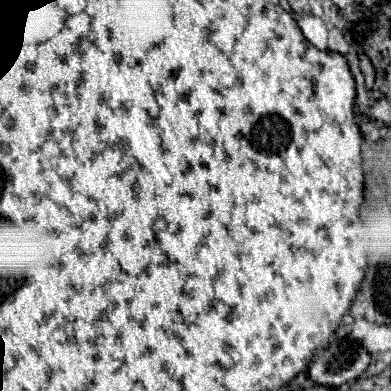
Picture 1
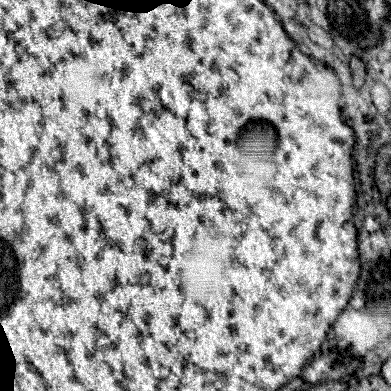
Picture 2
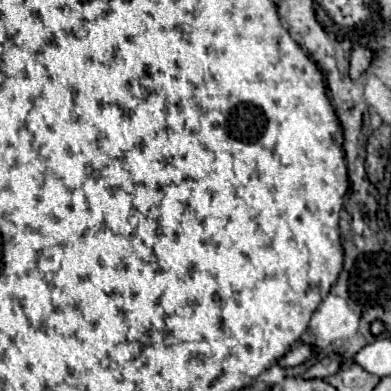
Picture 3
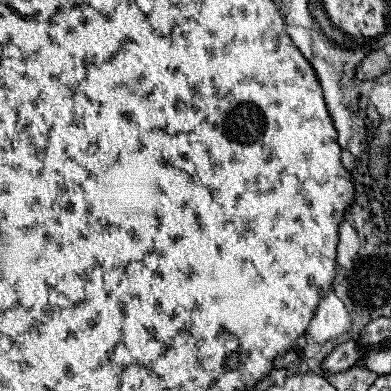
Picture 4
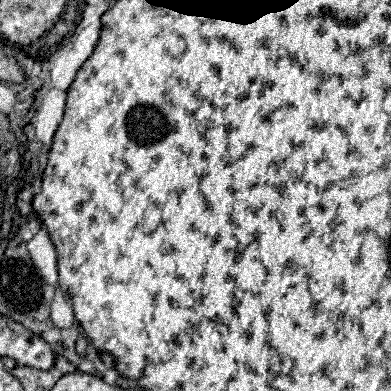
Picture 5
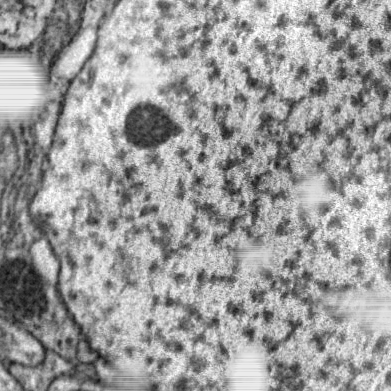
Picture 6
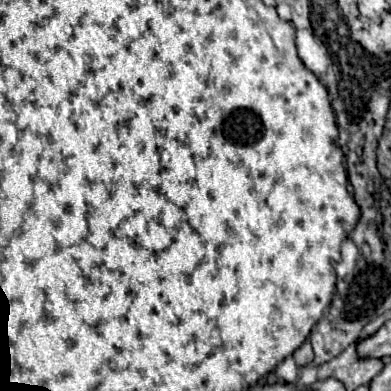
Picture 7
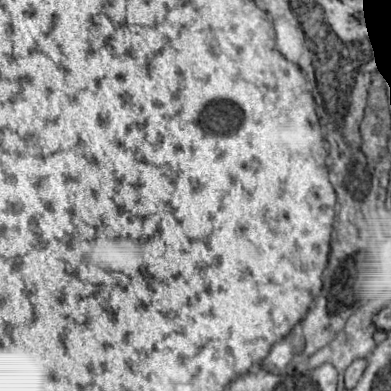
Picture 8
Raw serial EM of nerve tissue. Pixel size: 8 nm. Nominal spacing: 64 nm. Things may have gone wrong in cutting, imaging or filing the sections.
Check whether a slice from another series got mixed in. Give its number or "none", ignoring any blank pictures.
none

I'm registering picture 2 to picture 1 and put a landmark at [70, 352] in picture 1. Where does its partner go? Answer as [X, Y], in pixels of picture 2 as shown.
[69, 365]

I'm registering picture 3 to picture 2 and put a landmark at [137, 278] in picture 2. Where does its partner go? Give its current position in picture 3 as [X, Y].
[122, 258]

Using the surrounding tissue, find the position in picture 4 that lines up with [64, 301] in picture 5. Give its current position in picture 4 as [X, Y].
[326, 301]

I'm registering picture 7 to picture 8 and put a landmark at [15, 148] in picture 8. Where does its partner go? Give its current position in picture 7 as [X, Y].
[34, 149]

